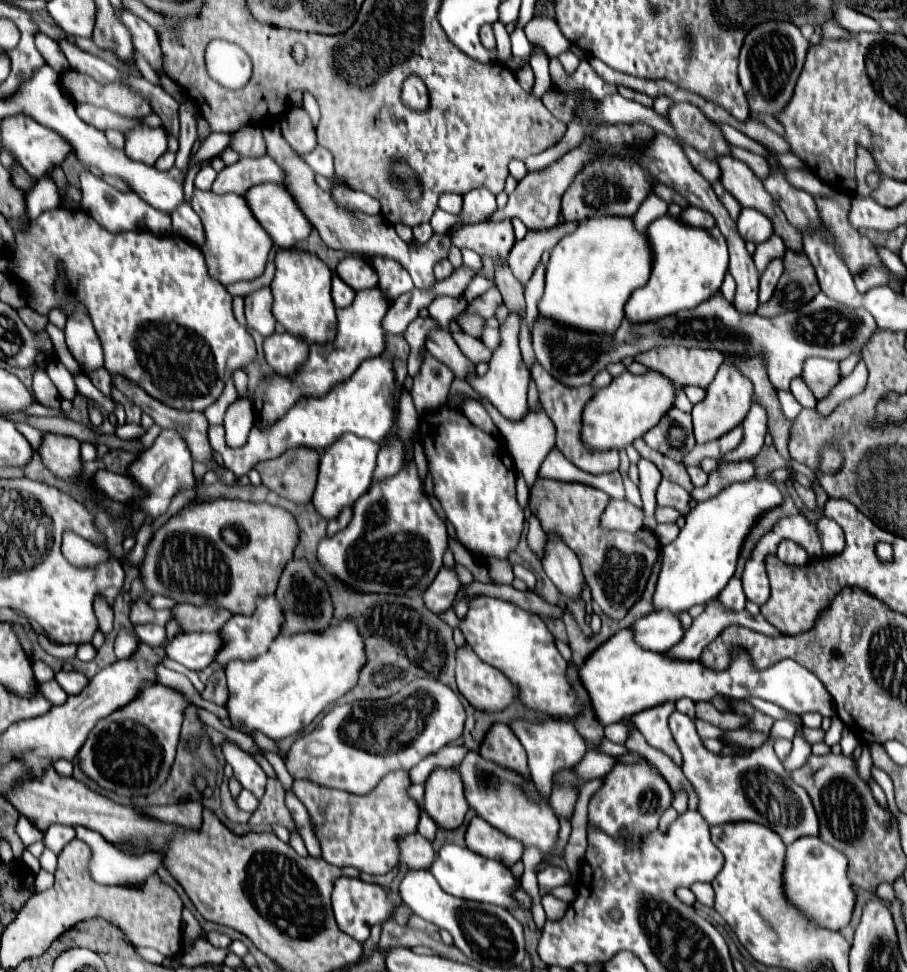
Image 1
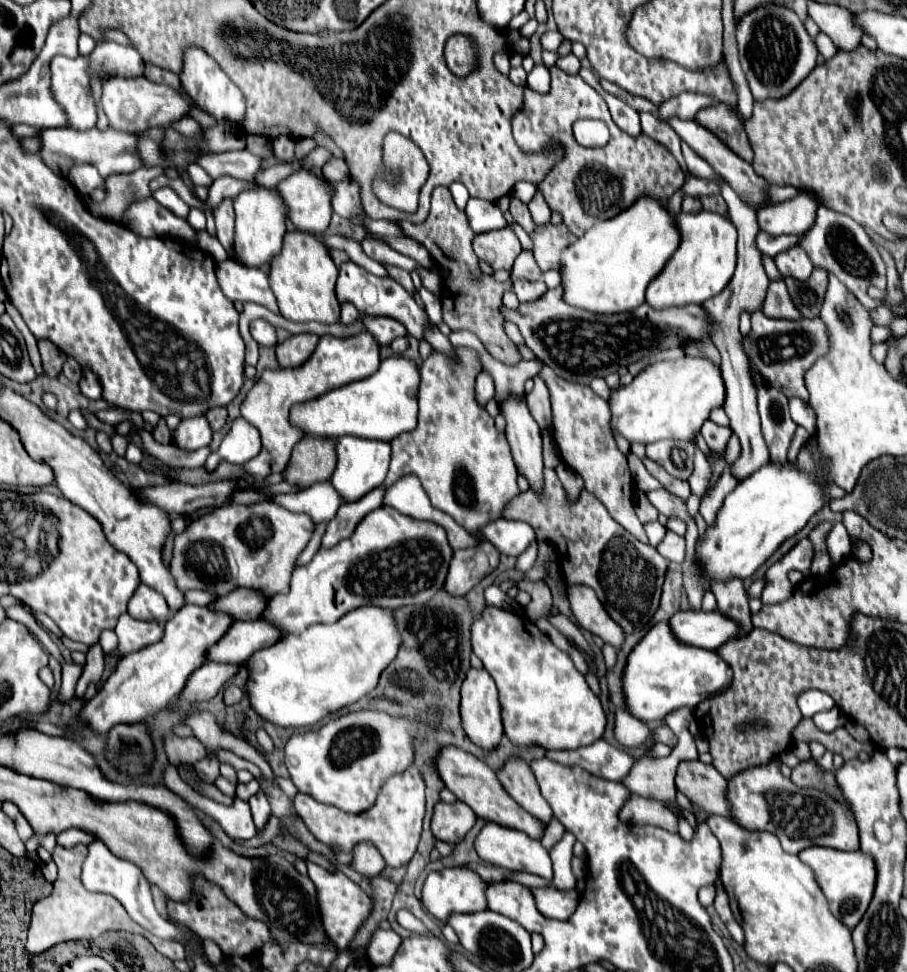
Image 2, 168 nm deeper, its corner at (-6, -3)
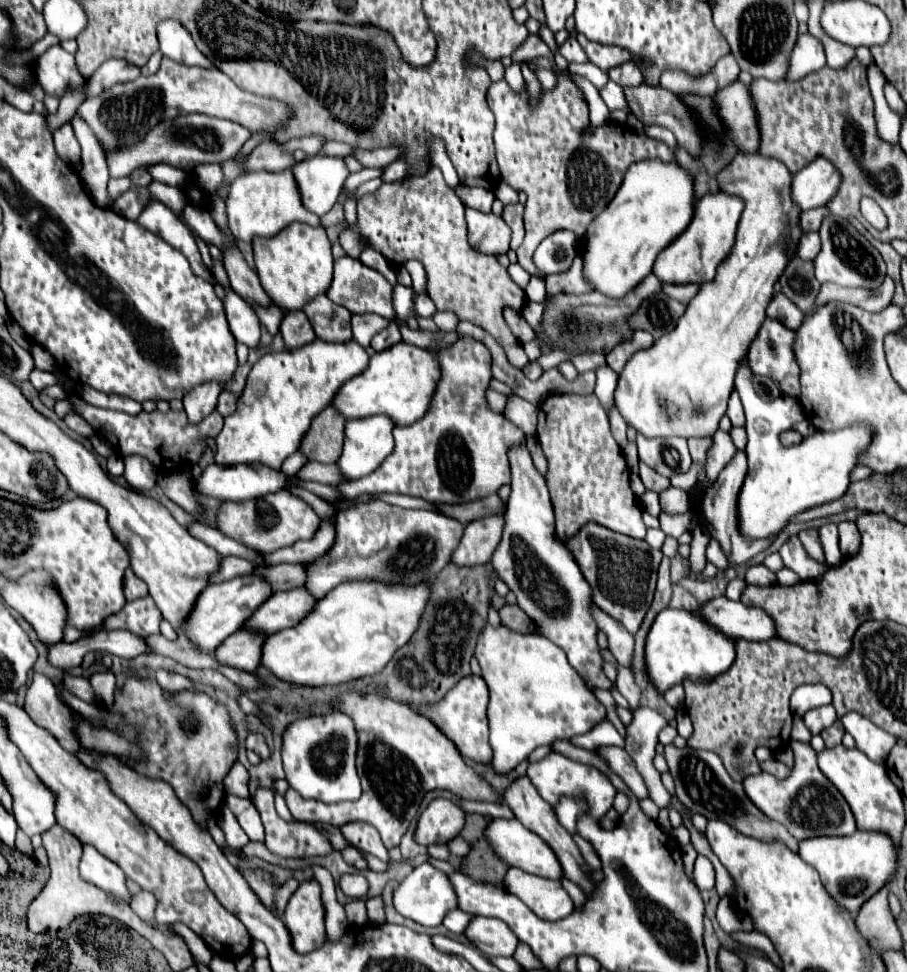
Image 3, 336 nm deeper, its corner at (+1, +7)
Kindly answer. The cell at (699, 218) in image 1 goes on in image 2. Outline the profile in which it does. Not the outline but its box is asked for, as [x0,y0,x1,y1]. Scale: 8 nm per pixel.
[757,232,801,258]

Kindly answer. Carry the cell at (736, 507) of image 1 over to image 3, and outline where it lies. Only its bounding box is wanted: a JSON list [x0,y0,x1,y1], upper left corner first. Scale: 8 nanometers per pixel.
[736,358,872,540]

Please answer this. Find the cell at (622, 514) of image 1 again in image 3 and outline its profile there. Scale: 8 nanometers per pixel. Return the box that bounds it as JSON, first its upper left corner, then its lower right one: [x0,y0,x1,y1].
[538,394,644,542]

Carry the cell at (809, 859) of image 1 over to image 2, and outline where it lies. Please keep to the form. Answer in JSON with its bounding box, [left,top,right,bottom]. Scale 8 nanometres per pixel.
[799,846,875,928]

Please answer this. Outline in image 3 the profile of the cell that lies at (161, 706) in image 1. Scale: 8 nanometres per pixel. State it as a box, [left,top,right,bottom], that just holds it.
[214,630,266,672]

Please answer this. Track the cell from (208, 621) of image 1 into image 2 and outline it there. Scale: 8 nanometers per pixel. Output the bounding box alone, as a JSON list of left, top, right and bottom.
[211,590,267,620]

